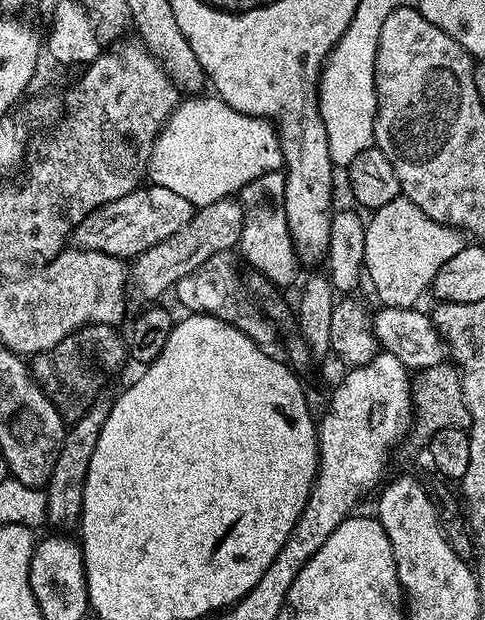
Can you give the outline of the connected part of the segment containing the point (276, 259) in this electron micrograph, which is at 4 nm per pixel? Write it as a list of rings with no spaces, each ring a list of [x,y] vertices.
[[[284,172],[266,173],[253,180],[239,192],[239,202],[243,208],[242,237],[238,248],[242,251],[251,267],[281,289],[294,283],[297,277],[299,260],[292,243],[292,235],[285,215]]]

